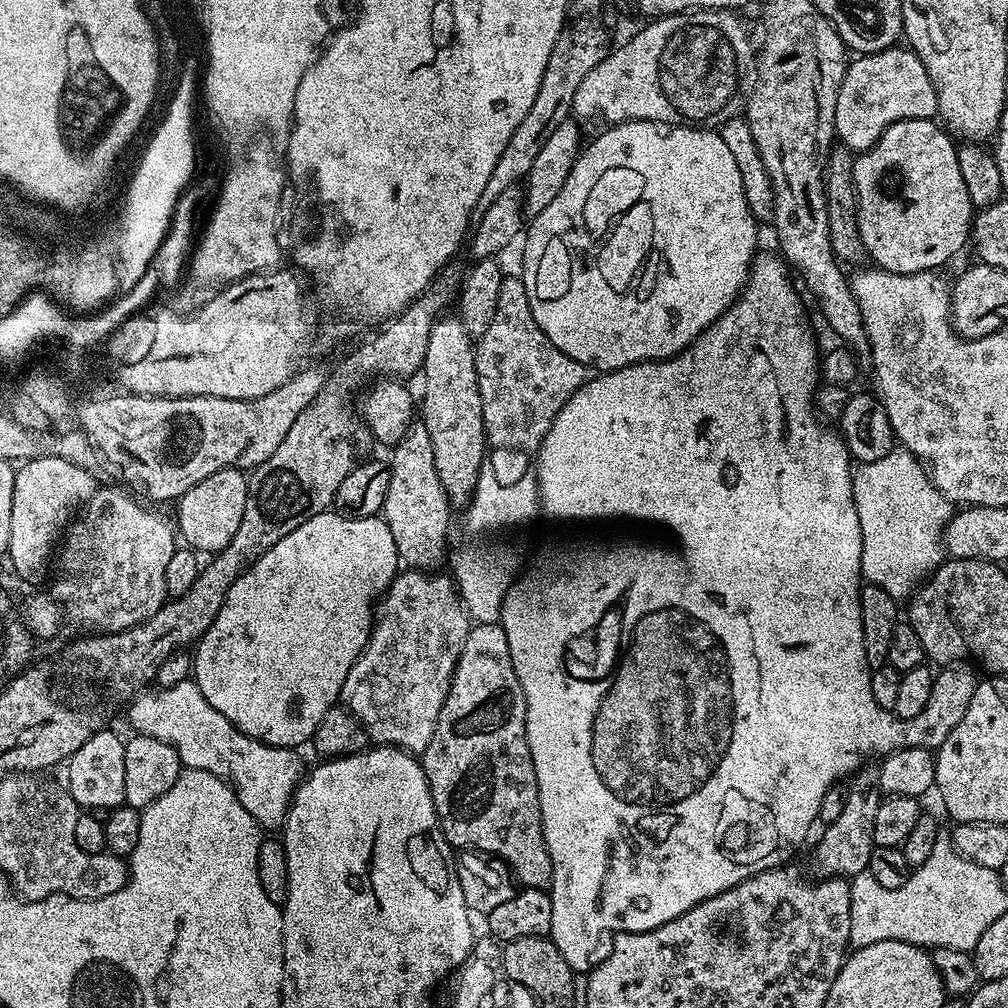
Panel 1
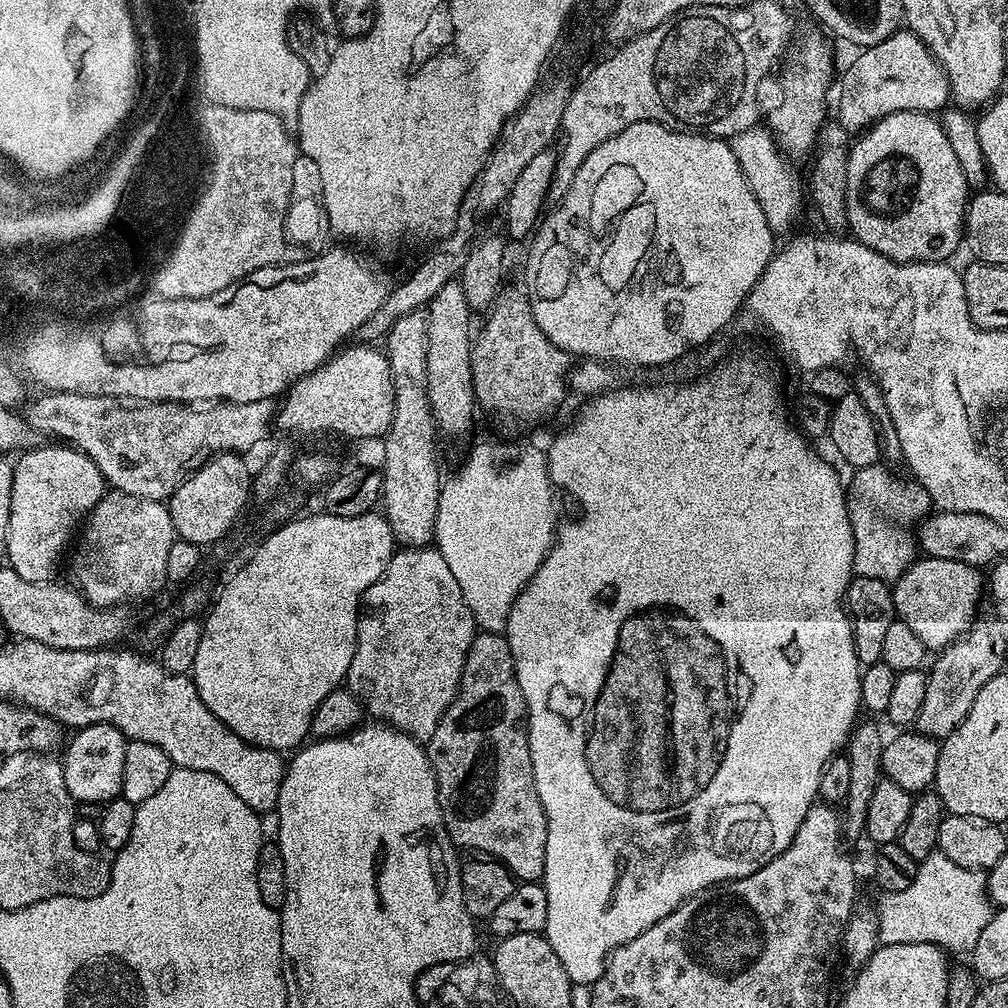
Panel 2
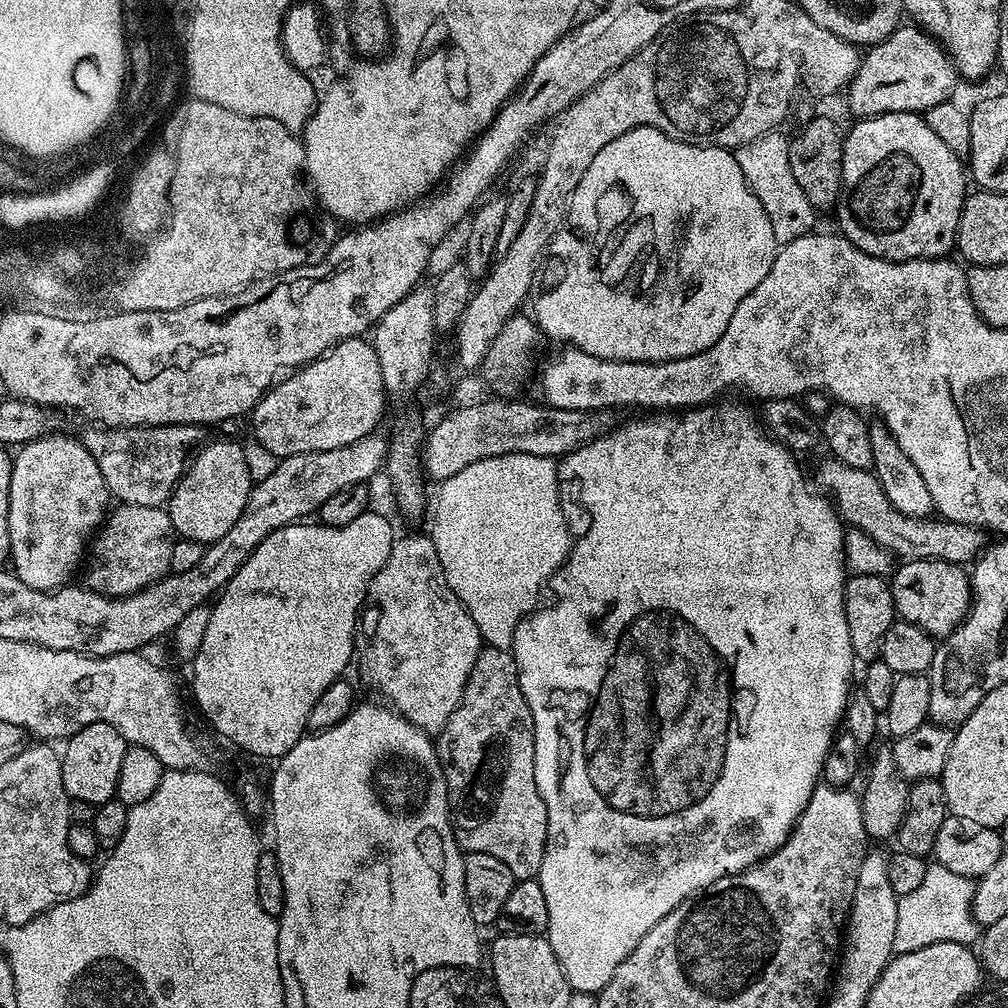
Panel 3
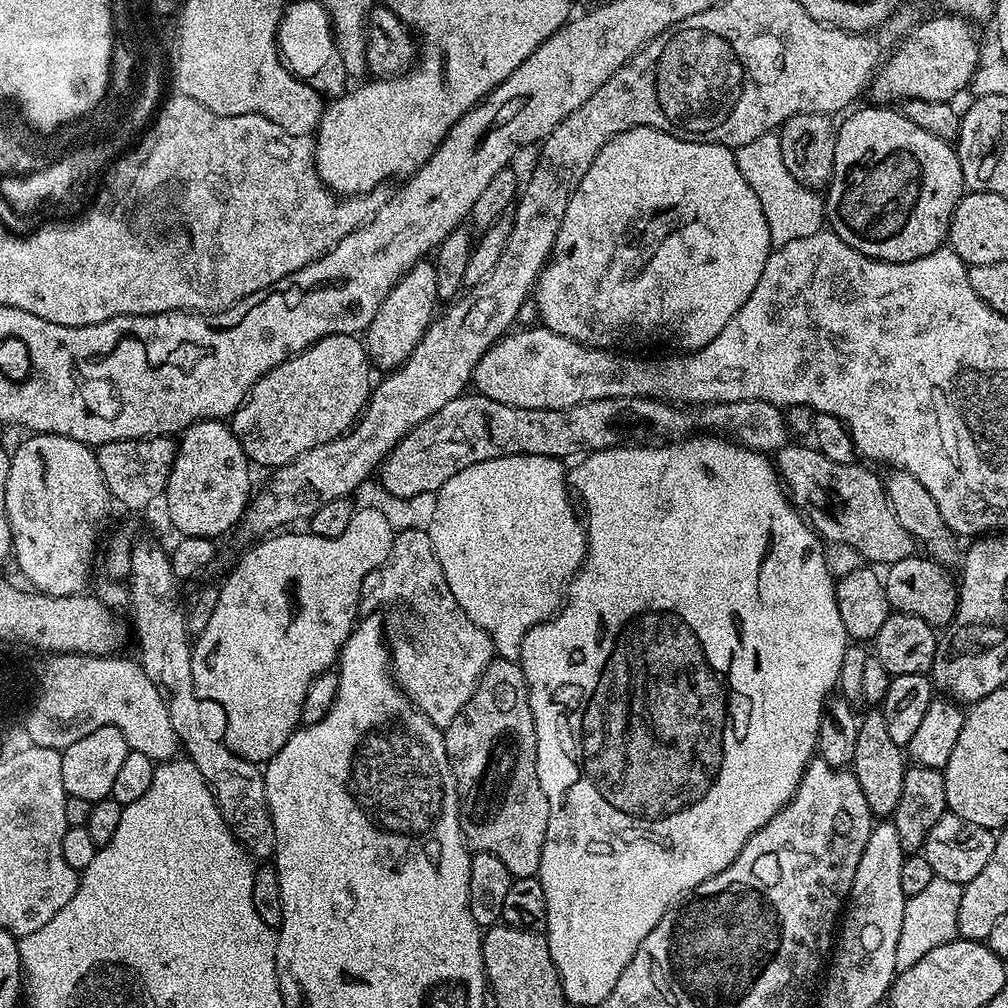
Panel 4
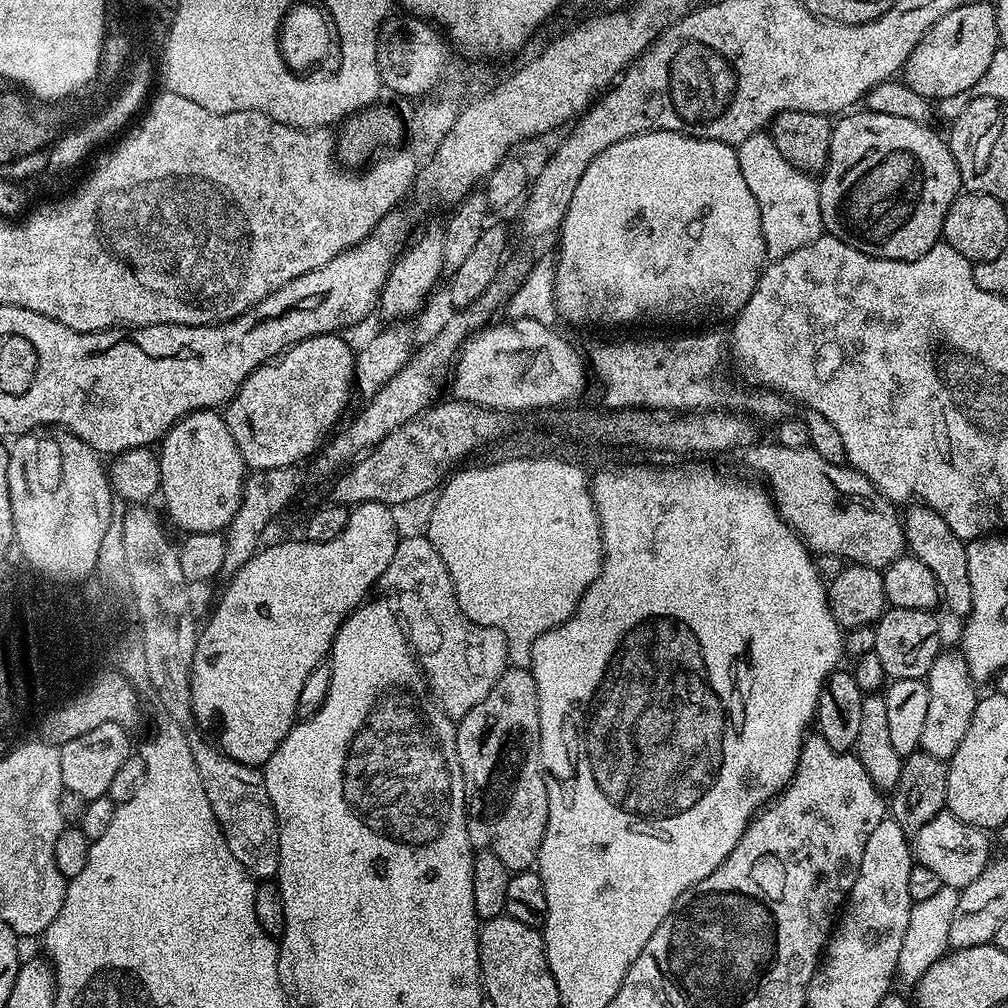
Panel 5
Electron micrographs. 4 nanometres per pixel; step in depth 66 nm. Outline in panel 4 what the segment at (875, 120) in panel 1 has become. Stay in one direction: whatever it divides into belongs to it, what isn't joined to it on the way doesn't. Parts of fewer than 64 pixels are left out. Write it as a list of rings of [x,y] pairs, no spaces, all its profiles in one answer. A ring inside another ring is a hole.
[[[939,14],[933,20],[921,19],[920,23],[891,49],[890,55],[881,63],[876,70],[876,75],[872,77],[870,85],[870,96],[877,105],[888,106],[895,102],[905,100],[925,100],[926,102],[938,102],[946,100],[955,101],[955,96],[960,91],[967,89],[972,83],[972,76],[982,63],[980,56],[980,44],[972,37],[973,25],[965,17],[951,14]]]

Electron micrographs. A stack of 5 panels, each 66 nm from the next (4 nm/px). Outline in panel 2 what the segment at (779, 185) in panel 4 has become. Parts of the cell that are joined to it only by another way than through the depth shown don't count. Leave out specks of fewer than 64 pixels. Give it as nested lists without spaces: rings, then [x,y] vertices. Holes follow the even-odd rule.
[[[757,126],[731,137],[730,143],[734,150],[734,158],[738,158],[738,166],[742,166],[742,174],[754,198],[758,198],[758,206],[762,206],[762,214],[766,214],[766,222],[770,230],[773,234],[790,231],[796,215],[800,212],[802,188],[801,185],[800,188],[796,185],[796,180],[792,177],[791,170],[788,169],[789,161],[780,151],[772,133],[767,127]]]

